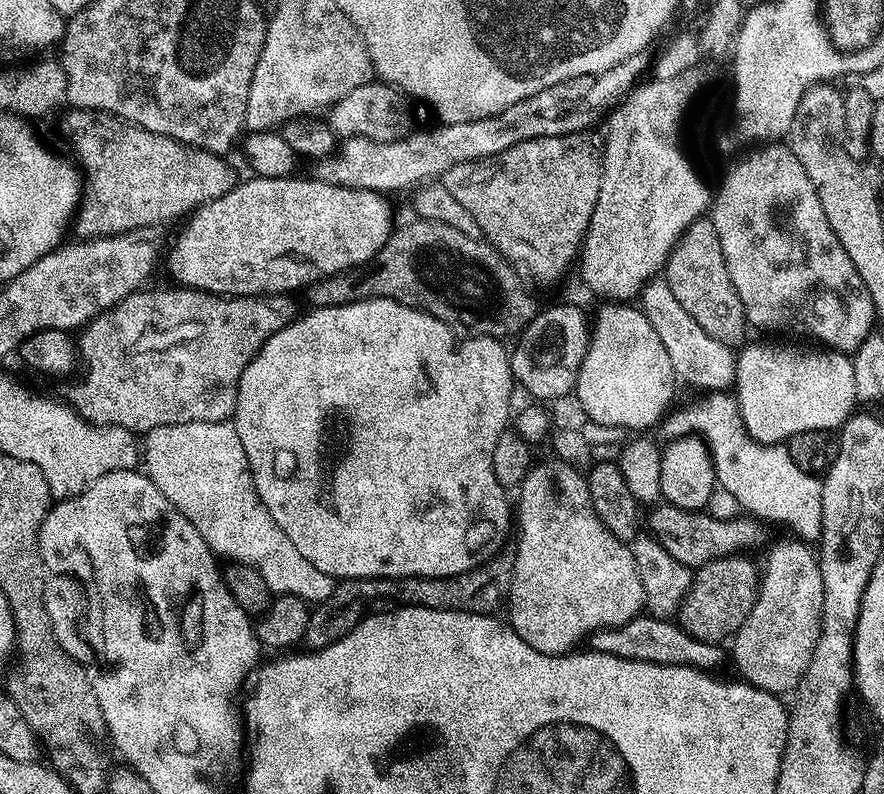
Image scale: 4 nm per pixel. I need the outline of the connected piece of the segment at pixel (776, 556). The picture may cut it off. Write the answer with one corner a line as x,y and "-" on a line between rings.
789,539
771,548
751,612
732,640
732,654
741,677
753,688
779,696
796,689
810,664
821,634
824,602
824,584
815,551
805,541

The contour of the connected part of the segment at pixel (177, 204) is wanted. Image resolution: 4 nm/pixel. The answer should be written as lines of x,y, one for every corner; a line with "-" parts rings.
69,107
68,113
64,116
64,121
61,122
60,128
64,131
66,139
72,143
72,148
76,151
75,159
78,161
79,167
82,169
82,199
78,205
78,211
74,217
74,232
76,228
77,237
80,238
99,238
101,236
123,236
125,234
139,233
139,228
148,228
151,224
164,224
167,220
176,220
179,216
187,217
189,214
196,211
202,204
208,204
211,200
222,198
226,193
235,188
238,183
236,172
230,165
224,161
223,155
206,152
202,148
194,148
182,142
178,142
169,136
162,134
154,134
150,130
140,128
136,124
130,124
126,120
120,119
119,116
114,116
110,112
97,112
86,108

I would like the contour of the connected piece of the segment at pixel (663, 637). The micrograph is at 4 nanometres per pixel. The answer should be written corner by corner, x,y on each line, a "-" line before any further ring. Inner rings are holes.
641,614
620,628
606,628
593,632
590,643
595,651
605,652
623,660
641,660
651,664
678,664
701,670
707,669
709,667
707,664
718,663
721,650
715,644
704,644
700,640
693,640
683,628
669,619
651,614

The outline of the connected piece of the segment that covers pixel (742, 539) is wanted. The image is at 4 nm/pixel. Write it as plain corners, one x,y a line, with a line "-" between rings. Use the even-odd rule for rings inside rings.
664,502
661,508
656,508
652,513
647,513
646,524
650,527
651,535
656,541
671,554
675,560
682,562
693,570
701,568
724,556
734,556
743,553
743,548
752,544
756,536
757,521
752,518
746,520
719,520
716,516
707,516
704,510
689,510
676,508
674,505

